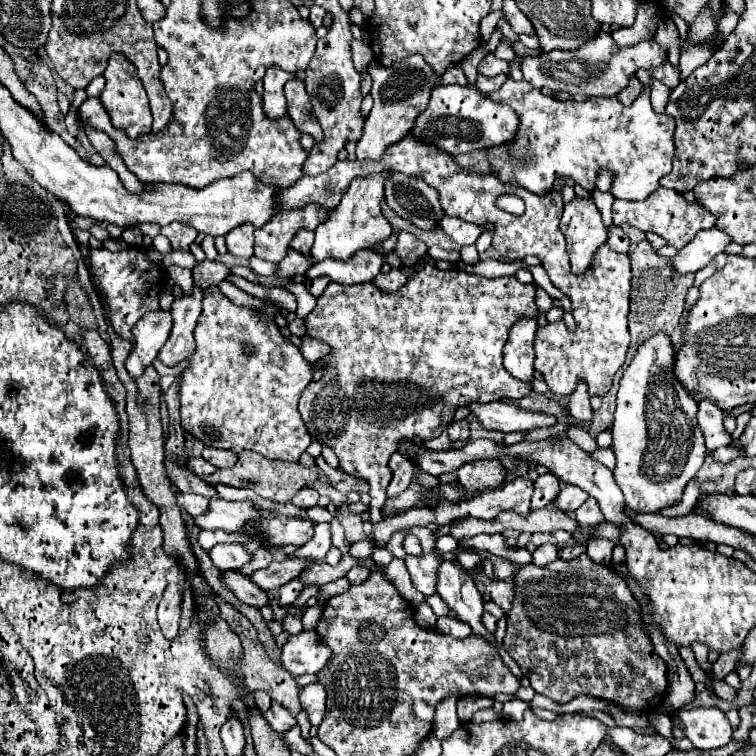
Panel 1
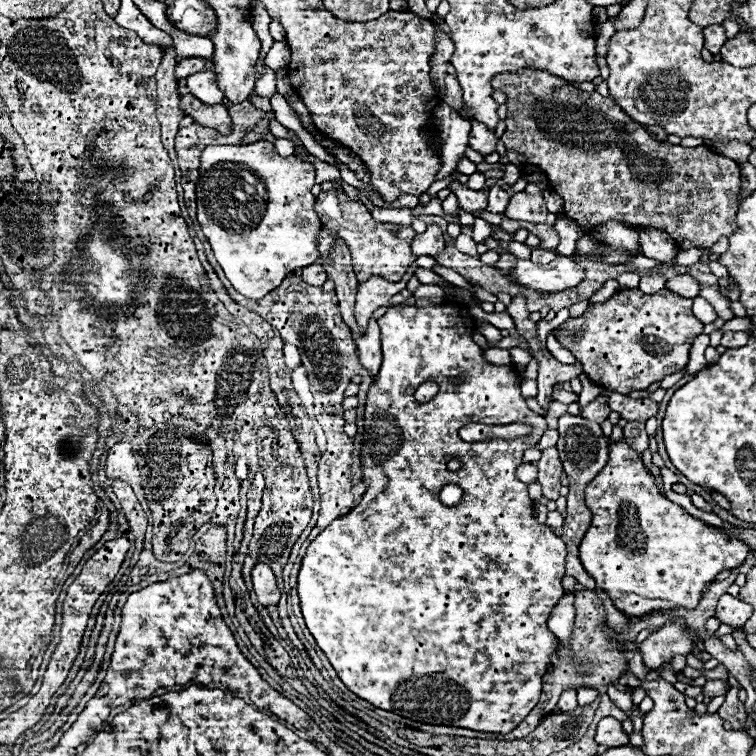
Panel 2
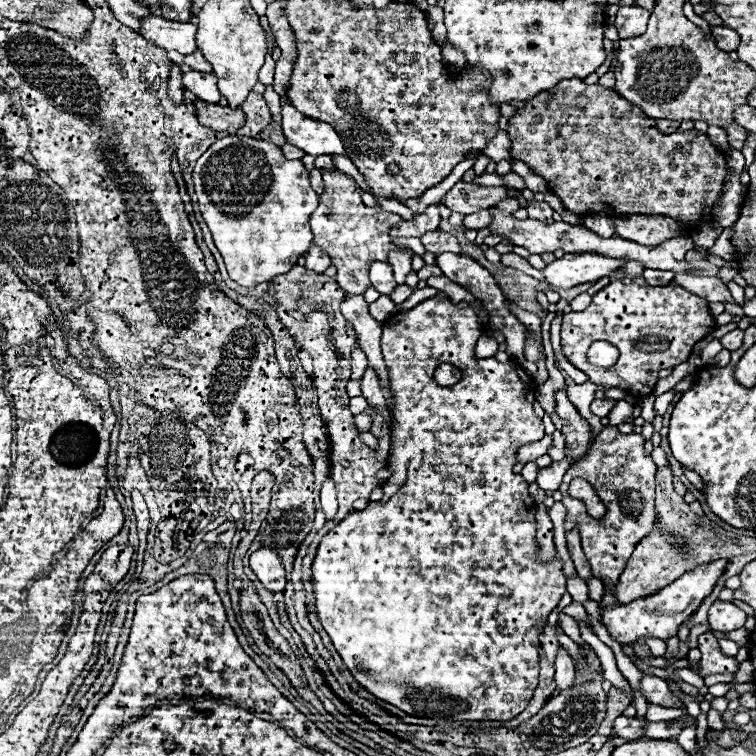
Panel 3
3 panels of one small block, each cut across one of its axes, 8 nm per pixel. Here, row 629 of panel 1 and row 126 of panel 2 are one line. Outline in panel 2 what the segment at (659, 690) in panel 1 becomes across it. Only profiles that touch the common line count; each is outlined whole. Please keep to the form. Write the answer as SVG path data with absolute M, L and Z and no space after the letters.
M520 70L498 74L492 88L506 94L508 118L502 142L508 150L522 152L534 162L552 184L554 192L564 200L564 214L586 232L596 226L618 220L640 228L656 228L668 232L682 250L712 248L722 236L736 232L736 212L742 204L740 196L740 166L706 146L684 148L654 140L644 126L632 122L624 110L598 92L582 92L570 82L546 74L542 70Z

